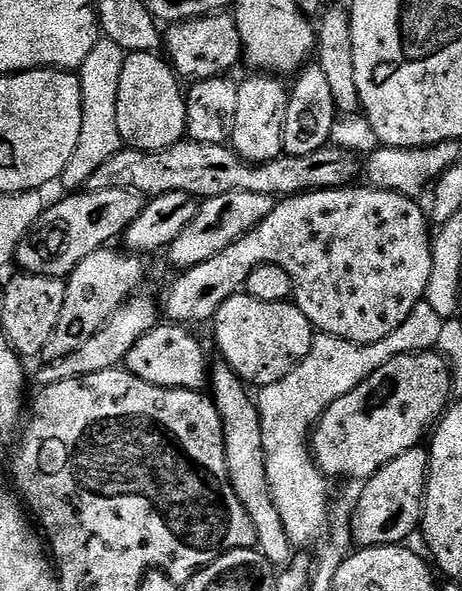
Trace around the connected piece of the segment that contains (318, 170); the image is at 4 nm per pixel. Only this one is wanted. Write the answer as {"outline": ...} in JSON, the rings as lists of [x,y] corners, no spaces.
{"outline":[[[185,140],[158,152],[123,148],[99,166],[86,186],[88,190],[137,190],[149,199],[166,192],[186,192],[197,200],[226,196],[226,192],[262,192],[262,196],[283,200],[296,194],[306,194],[309,190],[331,190],[347,186],[361,172],[361,159],[355,153],[333,144],[323,146],[318,152],[310,152],[310,156],[283,153],[274,160],[248,162],[231,145],[215,146]]]}

